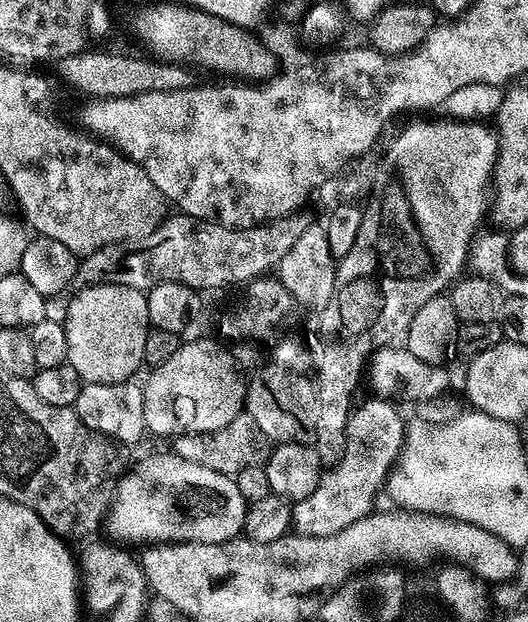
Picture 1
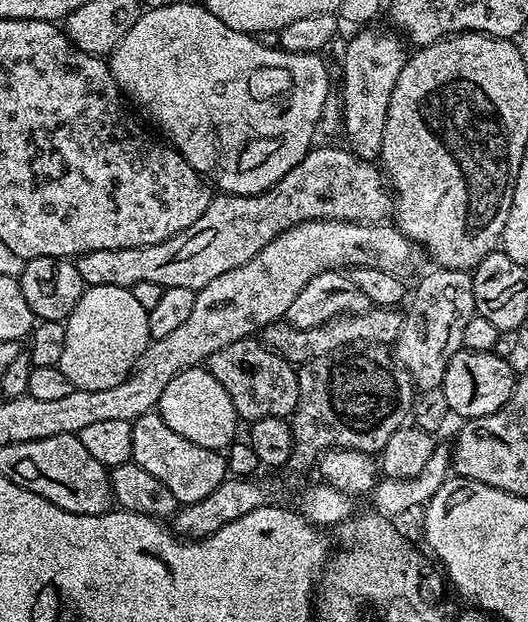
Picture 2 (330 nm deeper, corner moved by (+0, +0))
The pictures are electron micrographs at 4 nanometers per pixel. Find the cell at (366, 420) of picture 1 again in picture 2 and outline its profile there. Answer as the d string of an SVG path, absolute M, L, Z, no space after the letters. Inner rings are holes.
M439 266L433 269L433 272L425 271L419 277L421 280L416 284L416 293L413 296L411 293L410 303L404 312L401 333L394 343L396 359L411 374L415 387L420 390L443 385L446 366L450 358L464 348L462 334L470 318L476 315L471 271Z

